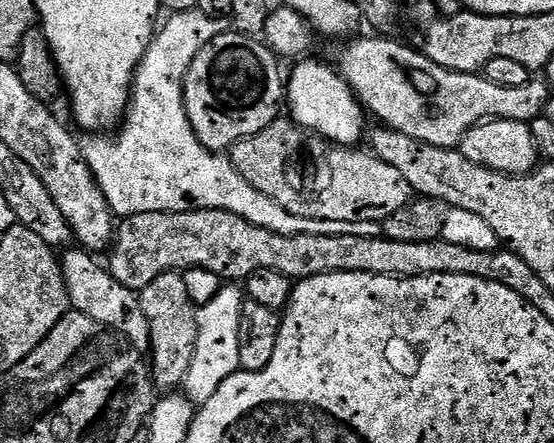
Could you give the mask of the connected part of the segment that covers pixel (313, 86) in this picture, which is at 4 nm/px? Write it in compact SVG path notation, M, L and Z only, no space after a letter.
M304 58L295 65L296 68L286 80L286 108L290 113L290 119L293 124L307 128L309 132L315 132L316 135L321 136L323 140L331 140L336 146L356 146L361 142L360 139L365 139L366 128L364 132L364 116L366 117L365 109L362 107L359 100L356 98L352 87L344 81L343 76L335 67L327 68L324 64L319 64L313 58Z

